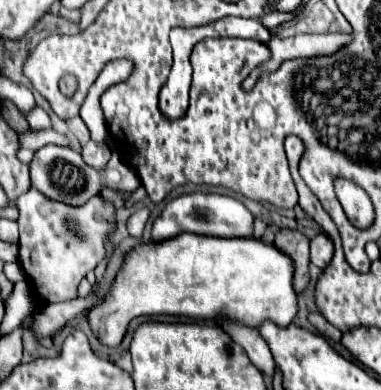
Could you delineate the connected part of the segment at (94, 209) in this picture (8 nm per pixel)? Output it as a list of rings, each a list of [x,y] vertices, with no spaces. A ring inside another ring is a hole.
[[[30,188],[18,198],[20,210],[20,254],[18,262],[36,286],[44,302],[64,302],[76,298],[78,282],[106,258],[106,240],[116,230],[116,206],[102,196],[94,196],[82,206],[68,206],[46,198]]]

